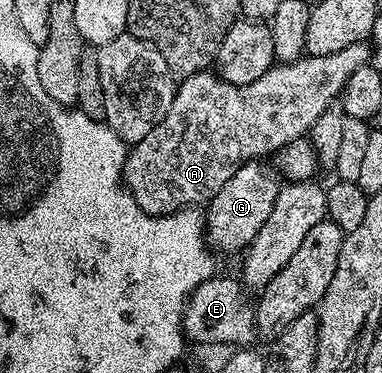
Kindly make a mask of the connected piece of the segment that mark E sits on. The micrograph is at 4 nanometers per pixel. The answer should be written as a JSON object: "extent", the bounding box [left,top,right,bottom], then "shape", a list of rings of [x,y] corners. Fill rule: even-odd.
{"extent":[183,275,256,347],"shape":[[[216,275],[192,291],[183,309],[183,331],[190,340],[192,337],[207,345],[230,347],[247,347],[254,342],[251,340],[256,340],[255,305],[252,298],[246,297],[244,286],[236,278],[235,281],[231,277]]]}

